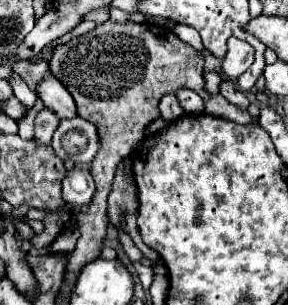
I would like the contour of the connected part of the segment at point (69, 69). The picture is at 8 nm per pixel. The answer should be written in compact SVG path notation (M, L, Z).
M105 21L93 31L75 37L73 41L59 45L51 59L49 71L67 87L77 105L77 117L91 121L97 127L101 147L91 161L91 175L95 179L95 197L89 205L83 205L77 215L77 227L81 237L69 259L69 279L75 283L79 271L89 261L99 257L103 239L107 233L107 195L117 171L117 165L127 157L145 137L145 127L159 117L159 101L165 93L175 93L183 87L193 89L205 101L205 113L213 117L231 119L247 125L257 123L247 109L231 105L223 95L211 95L205 91L203 79L205 59L191 45L183 43L171 29L153 23L115 23Z

